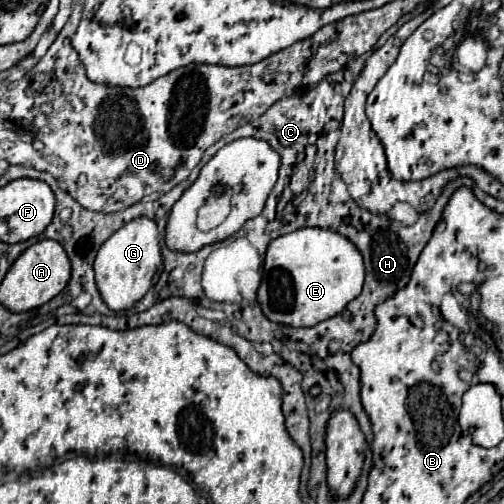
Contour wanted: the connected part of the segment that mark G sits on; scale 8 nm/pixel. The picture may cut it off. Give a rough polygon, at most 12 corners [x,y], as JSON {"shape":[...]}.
{"shape":[[143,216],[101,244],[93,268],[111,310],[129,310],[163,268]]}

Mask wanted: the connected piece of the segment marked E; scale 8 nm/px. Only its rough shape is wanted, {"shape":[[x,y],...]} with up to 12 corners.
{"shape":[[329,228],[269,242],[257,302],[315,326],[361,294],[355,244]]}

